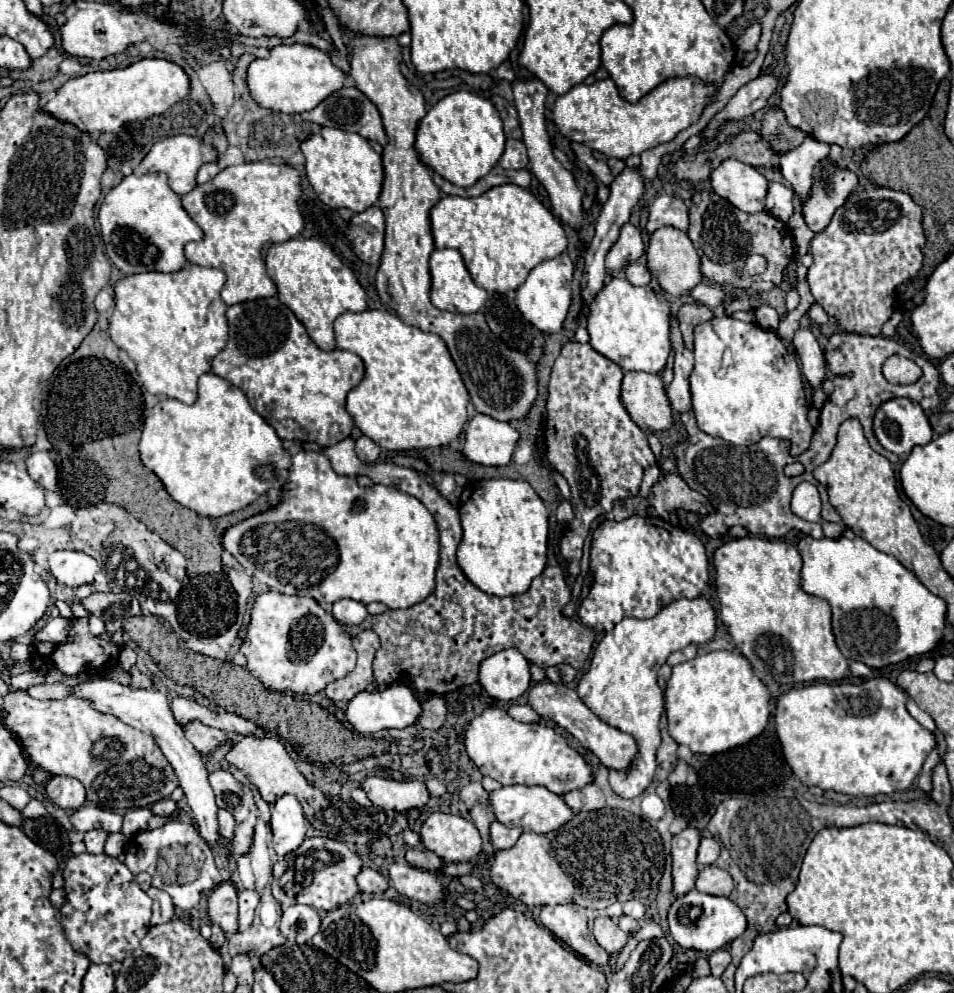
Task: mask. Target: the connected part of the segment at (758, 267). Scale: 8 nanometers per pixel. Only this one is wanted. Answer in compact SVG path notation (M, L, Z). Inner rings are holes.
M748 256L746 258L746 264L744 264L744 270L748 272L748 274L760 274L762 270L764 270L764 258L762 256Z

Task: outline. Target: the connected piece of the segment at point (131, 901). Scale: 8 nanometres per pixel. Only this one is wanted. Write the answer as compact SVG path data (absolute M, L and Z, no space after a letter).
M86 852L86 854L72 856L66 860L64 880L66 880L64 884L66 904L60 908L60 912L62 912L62 926L66 932L66 938L70 940L74 950L86 954L96 964L112 964L114 960L122 962L126 956L130 956L138 948L138 942L144 938L144 934L150 928L152 900L148 898L146 892L142 892L134 874L126 868L126 864L106 854L94 856Z

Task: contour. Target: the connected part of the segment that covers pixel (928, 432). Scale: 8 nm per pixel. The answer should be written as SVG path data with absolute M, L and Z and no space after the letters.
M892 398L878 408L874 434L886 450L898 456L908 456L914 446L932 440L932 428L924 410L908 398Z

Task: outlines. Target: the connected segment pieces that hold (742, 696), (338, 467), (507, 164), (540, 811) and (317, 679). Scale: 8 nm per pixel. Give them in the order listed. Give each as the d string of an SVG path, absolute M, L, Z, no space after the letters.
M716 650L704 656L696 656L690 662L678 664L672 668L672 676L668 680L668 688L664 692L666 700L666 716L668 716L668 732L678 742L688 746L698 754L718 754L730 750L734 746L746 744L756 738L768 724L770 718L770 694L764 682L754 674L748 658L736 650Z
M346 438L330 448L324 448L324 454L330 458L332 468L338 474L358 476L358 474L364 474L364 470L366 470L366 466L358 460L358 456L354 452L354 440L352 438Z
M508 140L506 142L506 152L502 154L500 162L502 168L506 170L522 170L528 168L528 154L526 154L526 146L522 140Z
M502 786L494 792L490 792L488 802L500 824L504 824L508 828L522 826L522 828L528 828L528 830L540 832L540 834L560 828L564 822L568 822L574 816L572 810L564 804L564 798L552 794L544 786Z
M264 592L256 598L248 634L240 646L248 660L248 670L266 688L294 694L316 694L330 682L344 678L356 664L350 634L322 610L316 600L306 596L286 596L280 592Z

